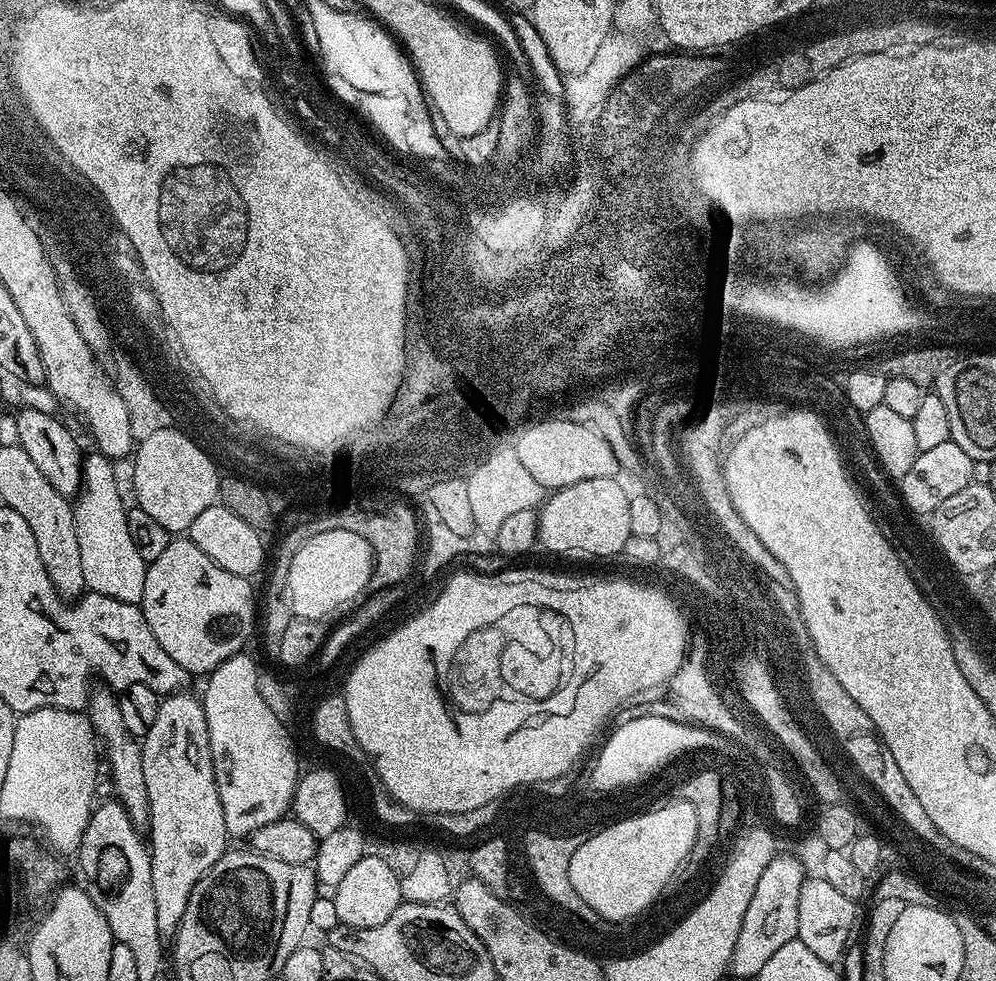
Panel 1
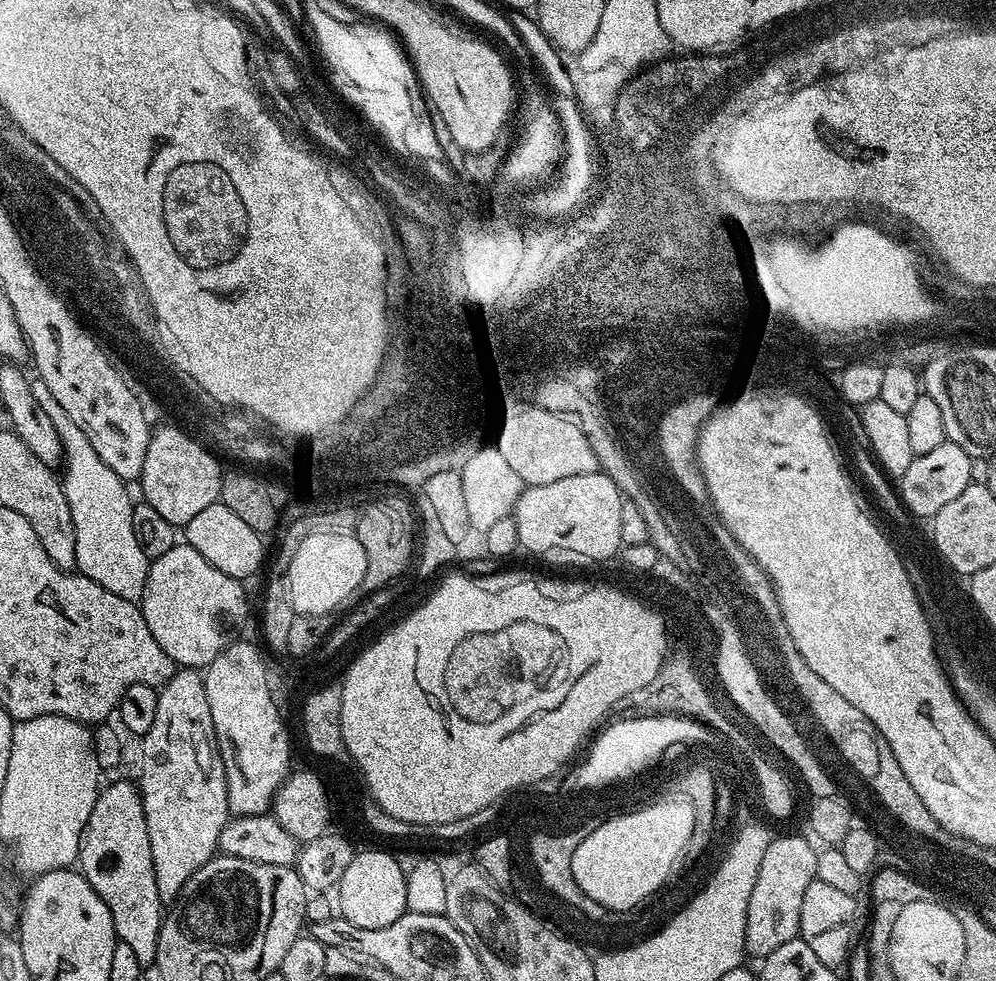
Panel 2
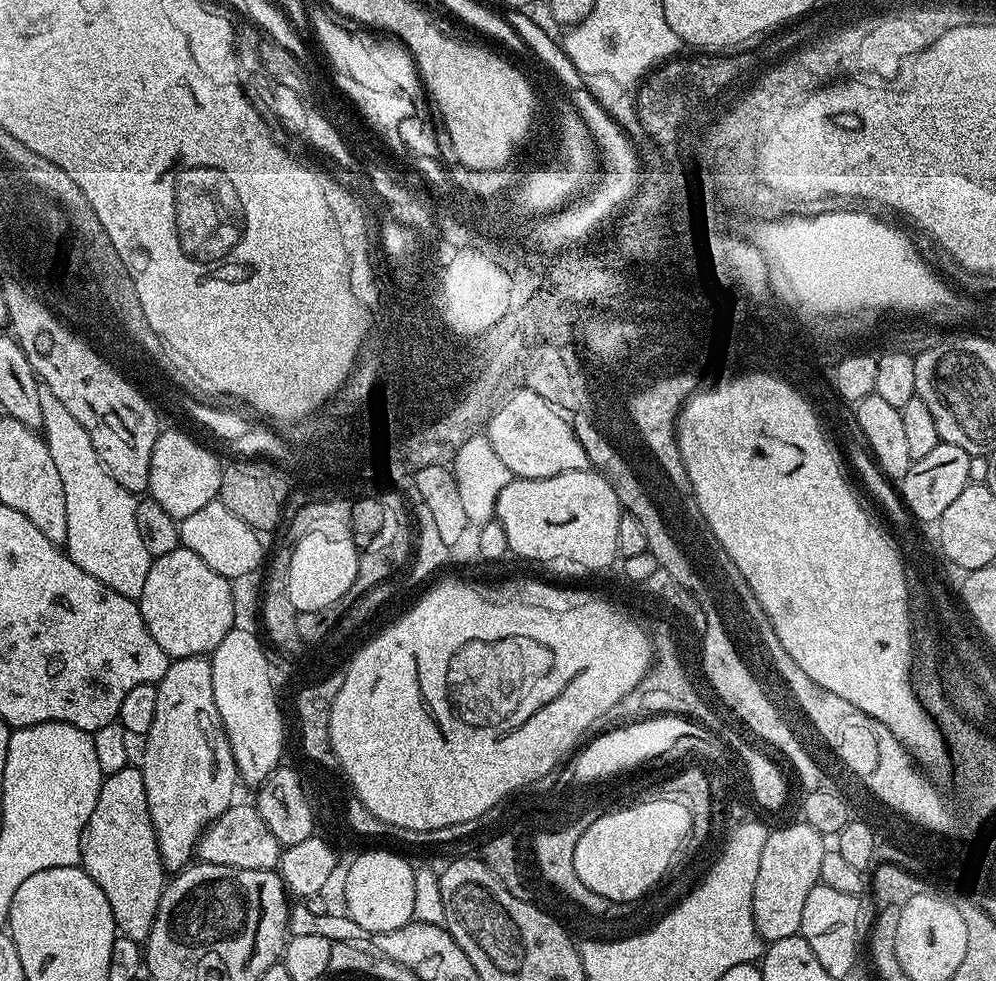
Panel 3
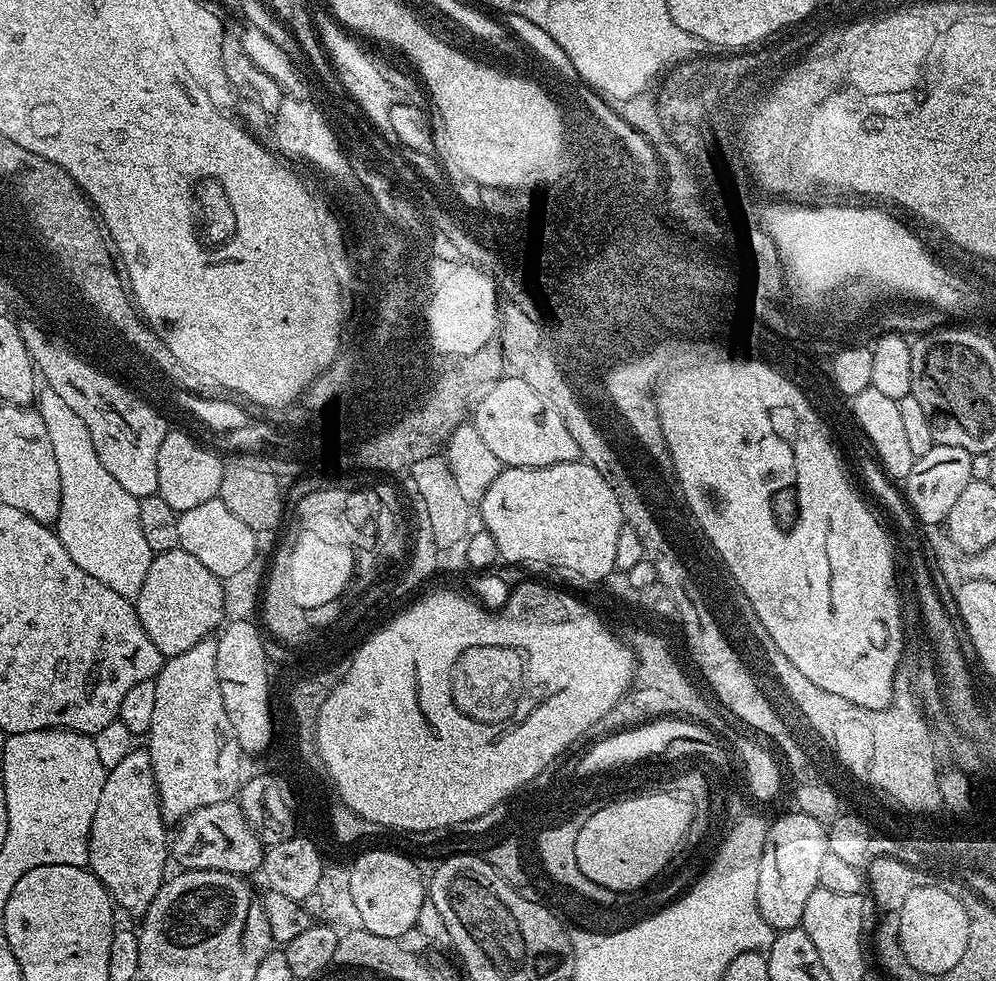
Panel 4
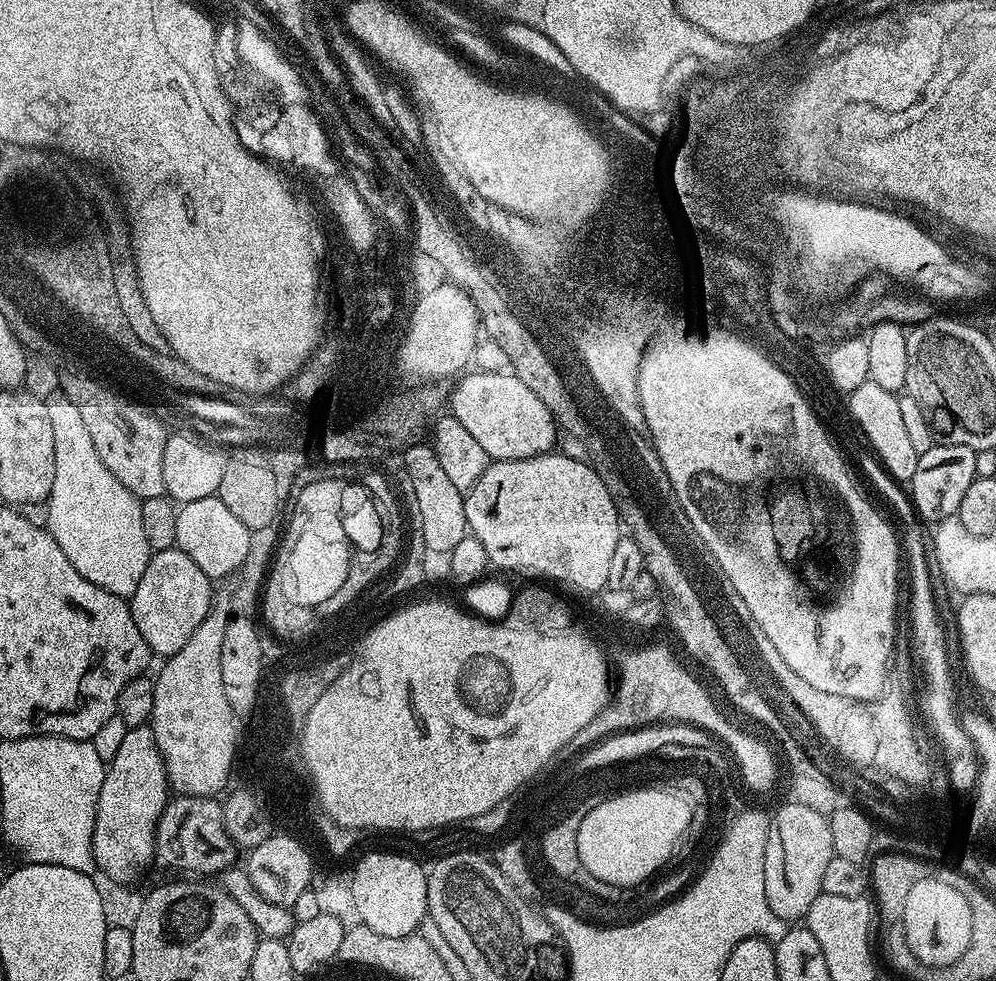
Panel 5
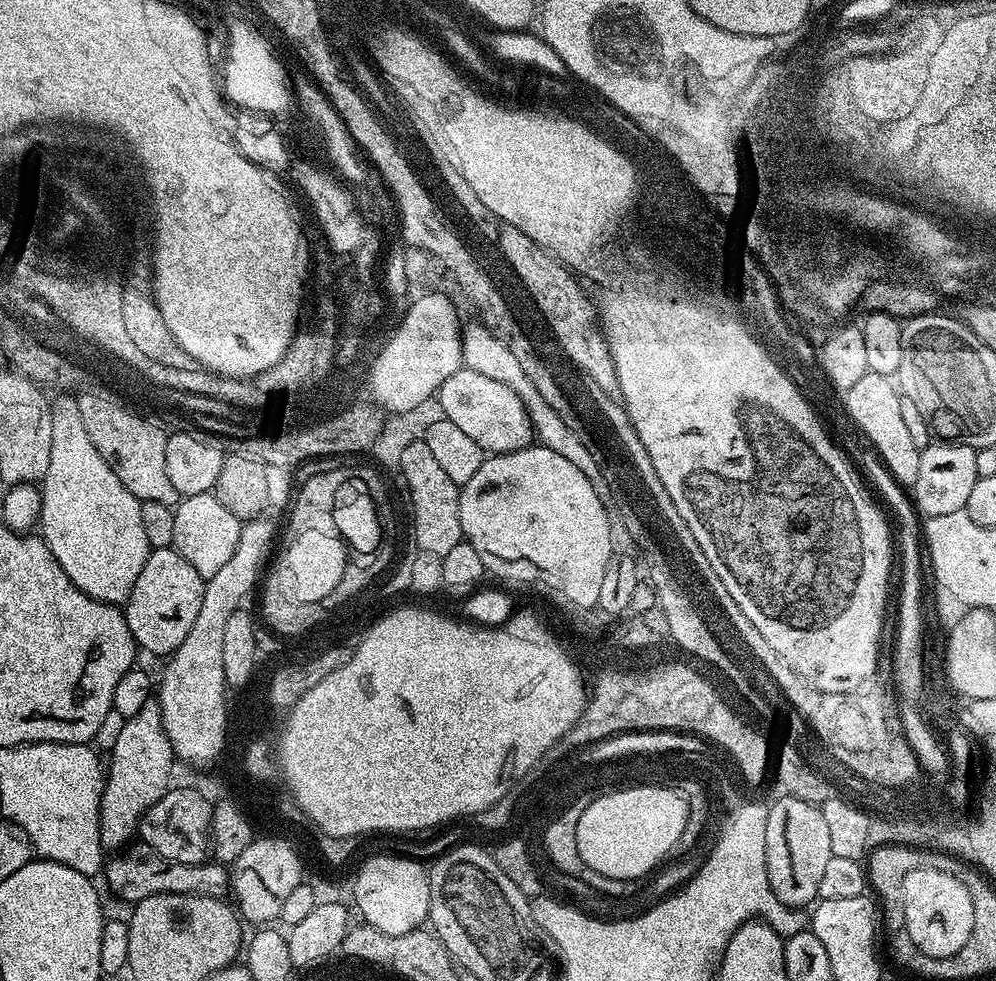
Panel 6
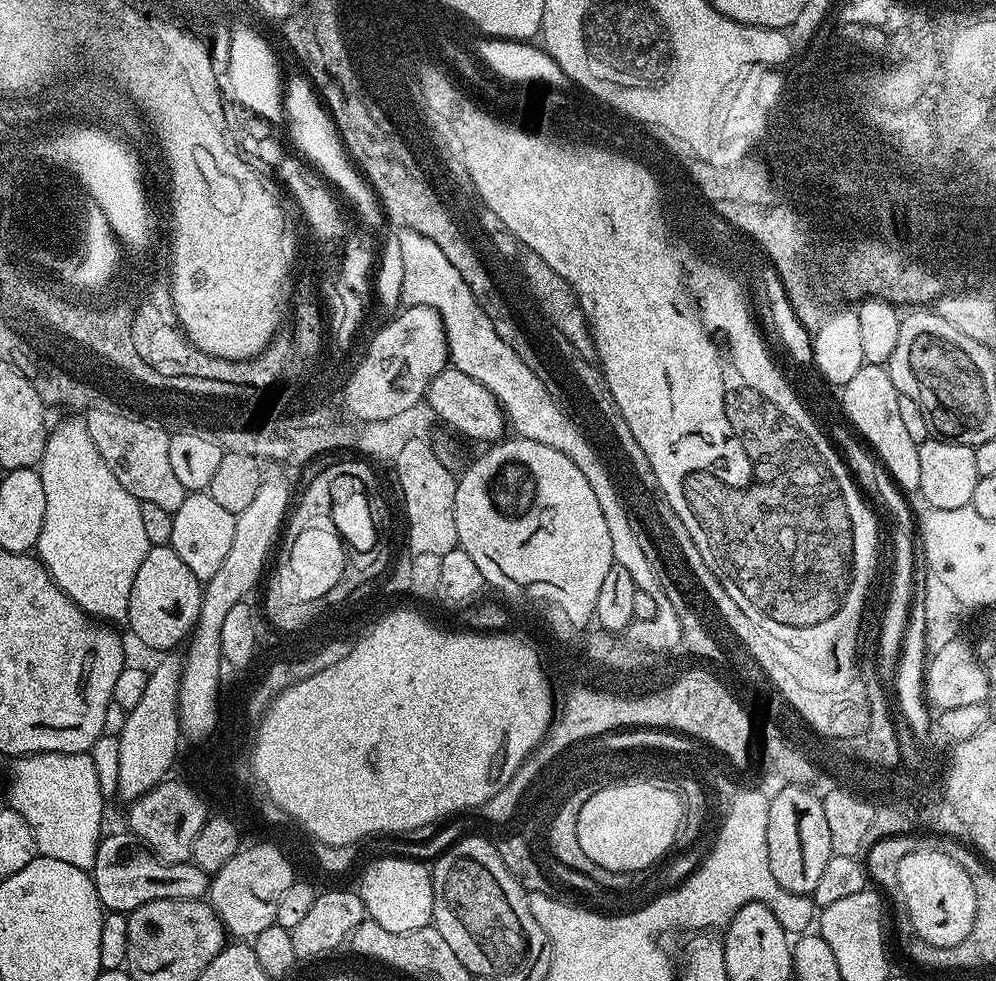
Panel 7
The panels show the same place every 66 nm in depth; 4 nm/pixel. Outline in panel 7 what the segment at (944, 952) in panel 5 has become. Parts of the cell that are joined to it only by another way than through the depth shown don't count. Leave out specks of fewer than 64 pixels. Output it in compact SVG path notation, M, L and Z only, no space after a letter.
M920 848L914 853L906 853L898 864L898 886L899 895L904 898L903 907L907 909L914 930L932 946L953 948L958 942L962 942L962 938L970 934L976 918L974 885L970 874L966 874L966 870L958 860L944 853L938 853L934 848Z

